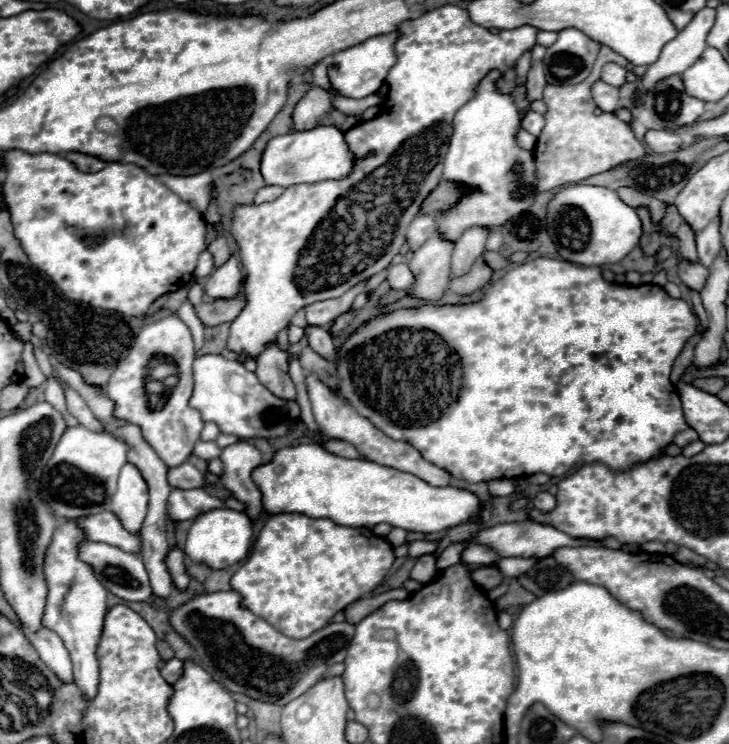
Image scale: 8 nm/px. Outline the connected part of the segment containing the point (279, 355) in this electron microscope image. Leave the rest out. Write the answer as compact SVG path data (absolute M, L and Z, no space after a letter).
M276 341L268 343L256 357L256 377L260 383L284 399L294 399L296 389L288 375L288 353Z

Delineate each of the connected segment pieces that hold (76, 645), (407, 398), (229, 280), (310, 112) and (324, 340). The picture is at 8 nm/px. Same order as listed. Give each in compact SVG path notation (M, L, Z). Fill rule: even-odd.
M64 521L56 527L52 541L44 555L44 579L48 585L48 597L44 607L42 623L60 635L71 657L73 676L76 687L80 689L82 697L86 701L92 701L98 693L100 683L100 667L96 657L96 647L102 637L104 629L104 617L106 617L106 595L108 591L96 575L92 573L92 567L78 559L78 547L86 539L86 533L80 529L76 521Z
M538 257L528 263L522 263L510 269L504 277L490 283L476 303L464 305L420 305L420 307L402 307L394 311L378 313L376 317L362 323L348 339L340 345L334 367L338 387L334 393L340 399L346 399L356 413L372 421L384 435L406 441L414 449L422 453L424 459L434 465L446 469L450 475L464 479L468 483L492 481L492 479L512 479L512 477L528 477L534 473L546 473L552 477L560 477L568 473L574 465L584 463L604 463L612 471L632 469L632 465L650 461L652 457L662 457L664 447L672 443L678 431L688 429L684 419L682 403L674 385L670 383L670 373L676 357L682 353L686 341L698 333L698 317L692 313L690 305L684 299L672 299L662 287L648 285L620 285L608 283L602 279L600 267L582 267L572 265L564 259L548 259Z
M230 255L226 263L222 263L220 267L216 267L210 275L208 281L204 285L206 295L210 295L212 299L220 299L220 297L234 297L240 289L240 281L242 281L242 269L238 267L238 259L236 255Z
M312 87L306 97L294 107L294 123L298 131L316 127L332 109L332 95L326 89Z
M306 327L306 337L308 337L308 345L310 345L316 353L320 353L322 357L326 357L328 361L334 359L336 345L334 345L332 335L330 335L326 329L312 329L312 327Z

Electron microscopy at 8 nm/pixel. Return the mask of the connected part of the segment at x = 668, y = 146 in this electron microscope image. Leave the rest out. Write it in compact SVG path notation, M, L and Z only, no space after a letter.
M650 129L646 133L646 145L656 153L668 153L680 149L682 137L678 133L664 131L664 129Z

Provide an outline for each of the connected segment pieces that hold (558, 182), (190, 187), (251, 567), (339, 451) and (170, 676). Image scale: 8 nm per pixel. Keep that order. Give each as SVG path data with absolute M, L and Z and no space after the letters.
M604 45L586 81L582 81L580 85L566 85L566 87L546 85L542 97L542 101L548 107L546 125L534 147L538 191L552 191L568 183L580 183L616 165L624 165L628 161L638 161L640 157L646 157L644 145L634 137L628 123L620 121L614 113L600 111L600 115L596 115L596 105L592 101L590 85L600 79L602 65L608 61L614 61L618 65L628 65L628 61L620 53Z
M208 171L188 175L188 177L158 177L162 183L172 189L182 201L190 203L200 213L206 211L212 201L212 175Z
M276 513L270 515L262 527L250 559L234 573L230 585L242 595L242 601L252 613L264 617L274 629L280 629L286 637L304 639L322 629L332 617L344 611L350 603L366 597L384 579L394 563L394 551L390 543L376 537L370 529L354 529L338 525L330 519L312 519L302 513Z
M326 439L326 441L324 441L324 449L330 451L330 453L334 453L334 455L338 455L338 457L348 457L348 459L360 457L358 451L356 451L350 443L338 441L338 439Z
M170 659L164 663L162 667L162 677L168 681L168 683L176 683L180 677L182 677L182 671L184 671L184 663L180 659Z

